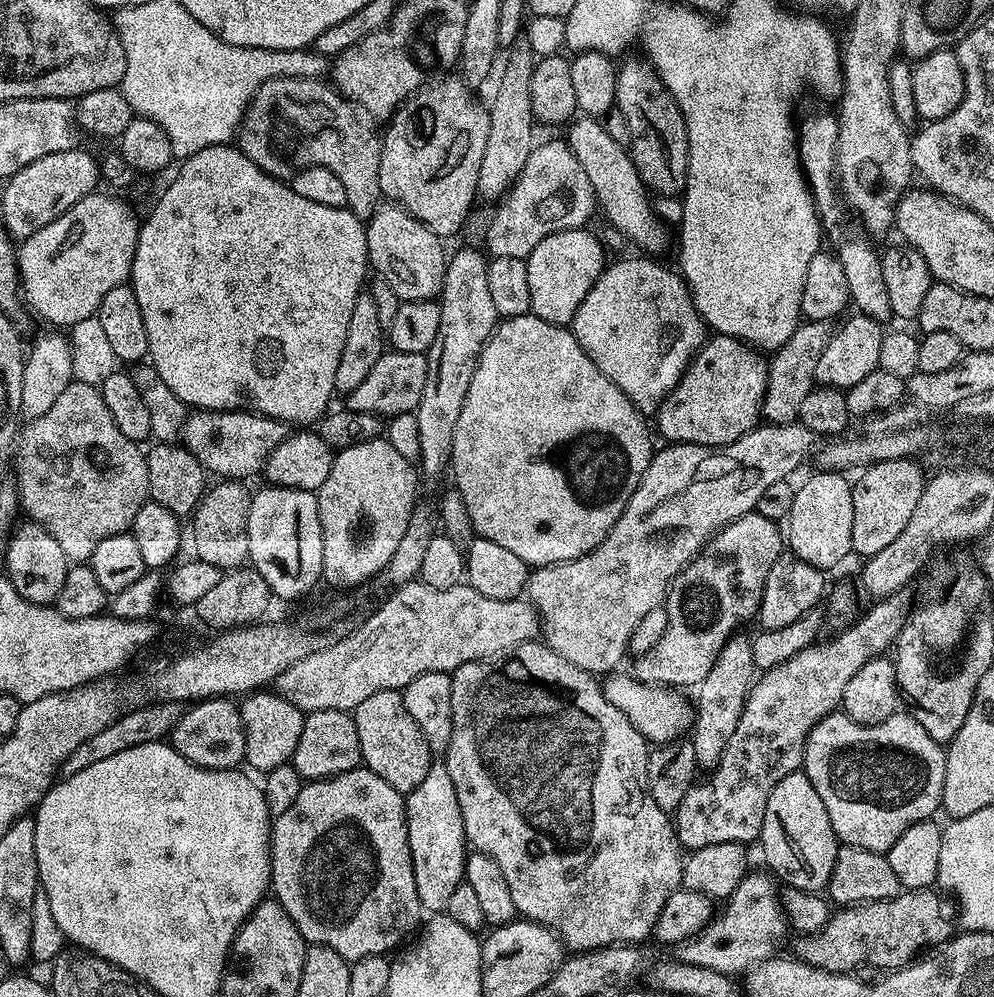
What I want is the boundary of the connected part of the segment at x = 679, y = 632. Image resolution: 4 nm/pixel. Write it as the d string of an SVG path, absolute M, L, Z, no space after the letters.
M755 510L721 528L700 549L700 553L673 578L662 605L668 611L666 634L658 638L658 646L654 646L646 654L635 657L636 679L644 684L677 690L700 685L706 674L710 674L710 666L714 666L714 658L718 658L722 646L726 646L728 639L739 629L736 627L759 613L760 591L764 588L766 574L785 548L786 540L782 535L781 525L770 518L762 518L762 514Z

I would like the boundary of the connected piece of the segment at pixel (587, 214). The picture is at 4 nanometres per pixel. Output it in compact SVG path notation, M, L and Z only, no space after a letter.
M560 139L533 147L530 158L526 158L526 166L522 166L522 174L493 208L496 209L484 228L483 247L487 255L527 261L542 238L562 230L585 227L598 205L590 178L586 178L586 170L582 170L582 162L578 162L567 143Z

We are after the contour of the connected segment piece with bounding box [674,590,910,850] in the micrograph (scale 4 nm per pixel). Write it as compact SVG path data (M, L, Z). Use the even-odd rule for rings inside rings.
M901 590L875 601L872 609L864 617L853 619L845 632L840 633L836 640L817 642L794 654L790 662L782 662L782 666L774 666L763 673L764 676L755 681L748 689L748 697L742 710L742 718L738 718L738 726L734 726L734 734L730 734L730 742L726 750L722 750L722 758L708 776L686 790L686 798L676 808L674 827L676 838L681 849L695 850L702 846L718 846L718 842L738 842L748 846L759 841L762 830L762 818L766 814L766 802L770 798L770 790L786 778L786 774L801 771L804 762L804 747L810 730L822 718L837 711L844 703L846 685L866 662L883 656L895 645L902 626L908 621L910 603L907 591Z

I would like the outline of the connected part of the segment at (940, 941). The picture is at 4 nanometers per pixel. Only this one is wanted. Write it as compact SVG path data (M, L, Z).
M904 890L899 896L889 900L841 907L829 915L822 930L799 937L795 955L810 967L821 968L827 972L852 974L863 964L874 966L877 970L899 970L913 963L921 955L920 948L928 948L931 944L943 945L953 935L952 924L934 893L932 890Z

